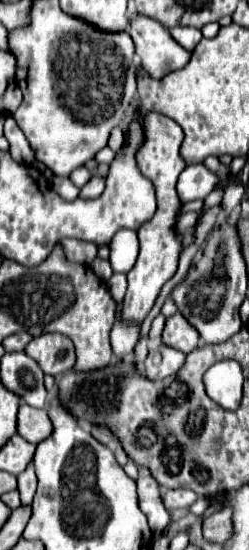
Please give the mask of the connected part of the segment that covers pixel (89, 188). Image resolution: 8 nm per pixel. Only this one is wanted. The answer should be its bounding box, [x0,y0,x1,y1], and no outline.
[81,175,105,199]

